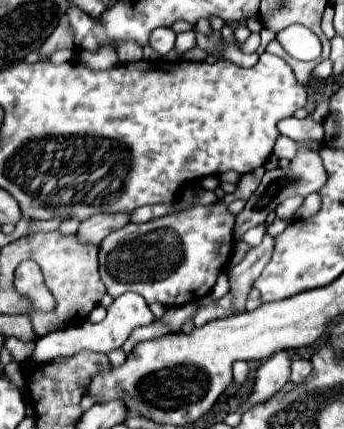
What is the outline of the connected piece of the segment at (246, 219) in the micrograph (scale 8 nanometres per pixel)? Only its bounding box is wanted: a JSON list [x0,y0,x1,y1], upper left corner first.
[234,139,326,241]

